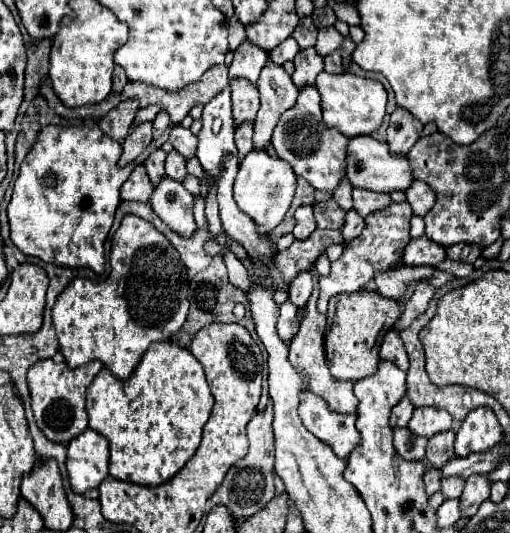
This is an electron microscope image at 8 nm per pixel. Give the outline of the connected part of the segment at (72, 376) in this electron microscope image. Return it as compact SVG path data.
M52 358L40 360L34 364L28 372L28 386L30 386L30 396L32 396L32 410L38 428L46 434L48 440L52 442L70 442L76 438L80 432L88 428L88 414L84 408L84 398L86 398L86 388L94 380L94 376L102 370L102 362L94 360L78 368L70 368L66 362L54 362Z

